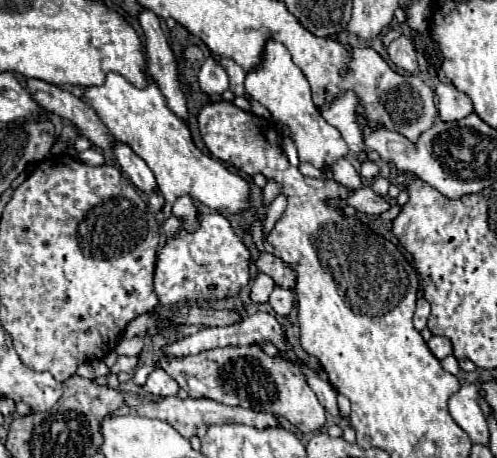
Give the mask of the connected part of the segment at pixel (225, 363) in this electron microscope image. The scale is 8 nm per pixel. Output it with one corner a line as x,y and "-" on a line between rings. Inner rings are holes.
258,345
210,349
188,357
160,357
156,367
164,369
194,399
214,399
224,405
250,407
288,419
302,433
314,433
326,423
326,409
304,381
300,369
282,357
268,357

